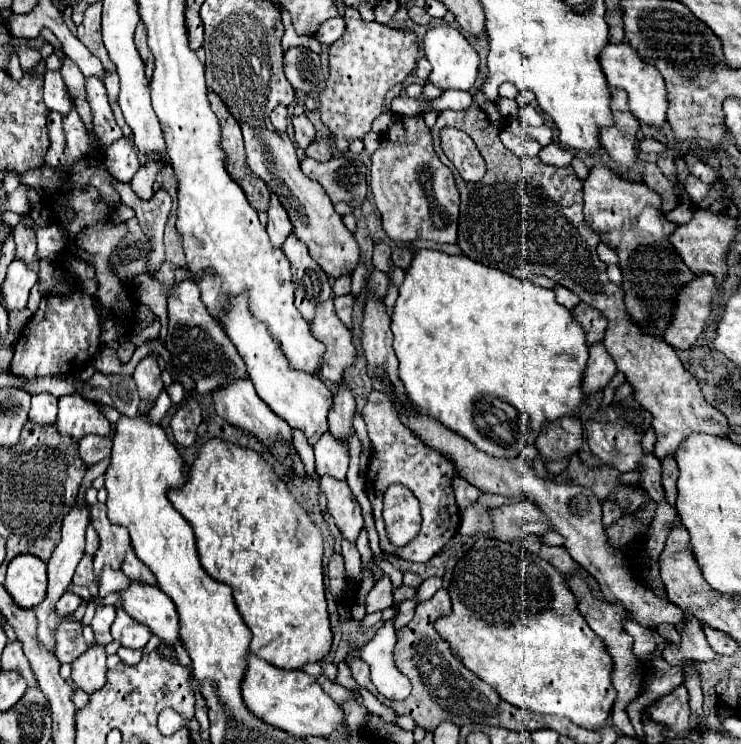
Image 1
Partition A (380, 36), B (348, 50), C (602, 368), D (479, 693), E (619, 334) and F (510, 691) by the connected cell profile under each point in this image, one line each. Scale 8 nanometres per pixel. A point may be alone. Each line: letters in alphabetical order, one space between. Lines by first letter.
A B
C
D
E
F

